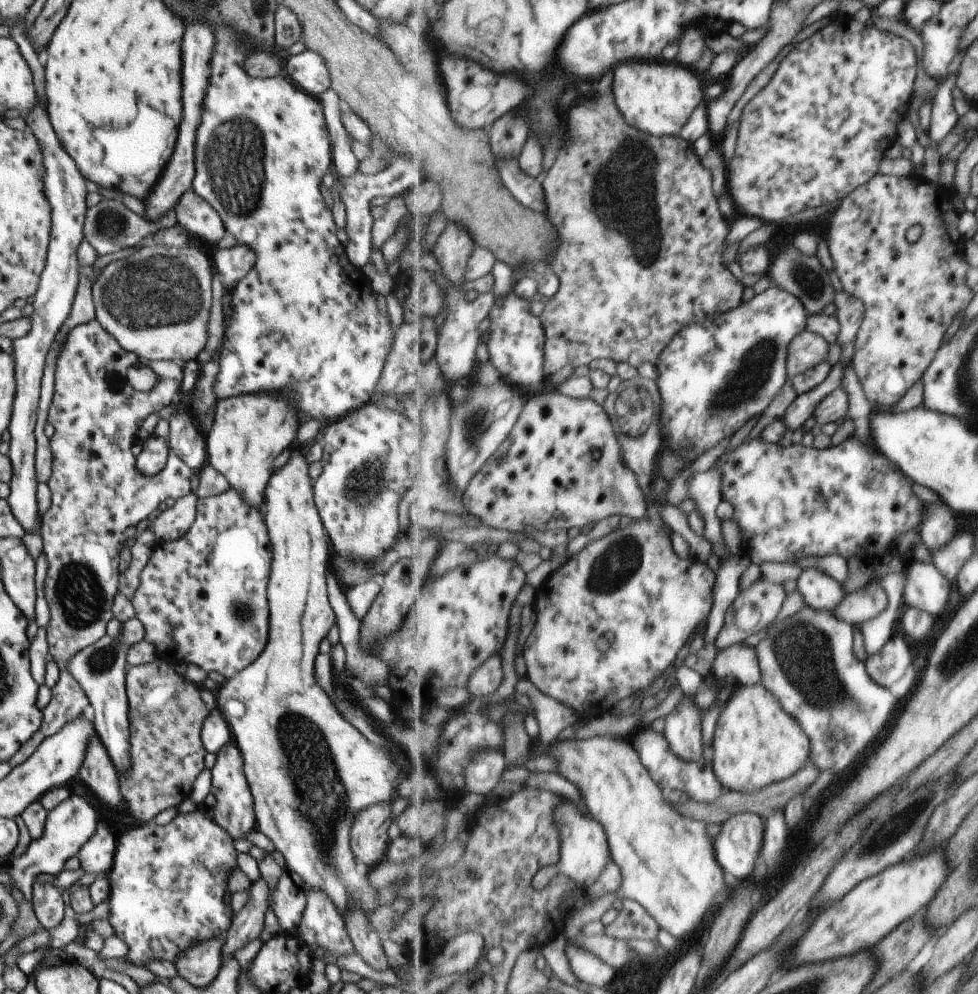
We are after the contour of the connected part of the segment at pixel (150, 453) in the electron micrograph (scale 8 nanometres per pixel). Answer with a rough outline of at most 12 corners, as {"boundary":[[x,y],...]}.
{"boundary":[[150,434],[143,440],[135,468],[153,476],[163,468],[168,439]]}

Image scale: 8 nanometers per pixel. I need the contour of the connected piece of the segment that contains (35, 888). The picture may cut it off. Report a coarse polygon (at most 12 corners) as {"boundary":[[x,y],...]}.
{"boundary":[[49,883],[31,885],[30,905],[43,929],[63,918],[61,894]]}

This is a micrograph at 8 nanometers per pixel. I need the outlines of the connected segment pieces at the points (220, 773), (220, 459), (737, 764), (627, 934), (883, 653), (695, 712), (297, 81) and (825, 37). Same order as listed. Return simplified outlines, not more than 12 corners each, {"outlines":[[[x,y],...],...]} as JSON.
{"outlines":[[[217,752],[211,785],[195,810],[233,840],[255,830],[241,753]],[[263,391],[219,399],[206,462],[263,512],[300,425]],[[763,683],[736,685],[714,730],[714,771],[753,792],[811,756]],[[622,898],[603,934],[655,941],[658,925],[637,901]],[[901,636],[867,660],[868,673],[884,687],[901,681],[913,664]],[[684,695],[665,717],[673,752],[698,761],[703,752],[704,711]],[[309,49],[284,60],[283,74],[316,98],[330,87],[324,58]],[[830,23],[745,108],[728,188],[781,222],[898,142],[919,60]]]}

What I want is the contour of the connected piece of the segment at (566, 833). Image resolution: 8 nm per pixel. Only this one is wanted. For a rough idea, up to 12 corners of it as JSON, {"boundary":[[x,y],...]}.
{"boundary":[[565,799],[556,810],[561,858],[531,878],[557,873],[586,890],[613,860],[605,827]]}

